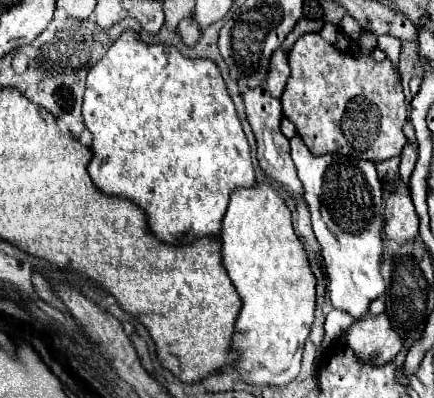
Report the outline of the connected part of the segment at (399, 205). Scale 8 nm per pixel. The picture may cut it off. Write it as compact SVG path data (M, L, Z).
M400 185L386 201L384 217L386 239L404 245L406 241L414 241L418 237L418 215L404 185Z

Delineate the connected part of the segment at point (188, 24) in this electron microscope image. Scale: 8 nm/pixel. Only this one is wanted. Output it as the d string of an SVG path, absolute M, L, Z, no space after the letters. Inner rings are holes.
M192 17L184 19L180 25L178 25L178 35L182 37L182 41L188 45L188 47L194 47L196 41L200 39L200 29L196 27L196 21Z

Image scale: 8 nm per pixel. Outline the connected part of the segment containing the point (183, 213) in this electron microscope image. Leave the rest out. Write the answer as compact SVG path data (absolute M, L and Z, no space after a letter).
M132 31L122 33L116 43L108 49L108 53L88 71L88 79L86 79L86 93L84 93L84 105L82 105L82 117L84 117L84 125L88 127L88 131L92 133L92 159L88 163L88 175L92 179L92 183L96 185L98 191L106 193L106 195L114 195L114 197L122 197L128 199L132 203L136 203L148 221L148 229L154 235L154 239L168 243L168 245L192 245L198 239L204 237L212 237L216 239L220 233L220 223L224 217L224 211L228 207L228 199L232 195L232 189L236 187L252 187L254 185L254 167L250 161L250 147L246 141L246 135L242 131L240 119L236 115L234 103L226 91L224 79L220 75L220 69L210 61L210 59L196 59L190 61L186 57L182 57L176 49L166 47L166 45L146 45L142 43Z

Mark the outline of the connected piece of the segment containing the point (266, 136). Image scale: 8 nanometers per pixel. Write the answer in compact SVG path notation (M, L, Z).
M252 89L244 93L244 105L246 105L246 119L252 127L252 133L256 137L256 157L258 157L258 165L260 169L266 173L266 177L272 183L280 183L296 203L304 201L304 187L296 175L296 167L288 155L288 139L282 135L280 131L280 119L282 119L282 105L278 99L274 99L266 89Z

